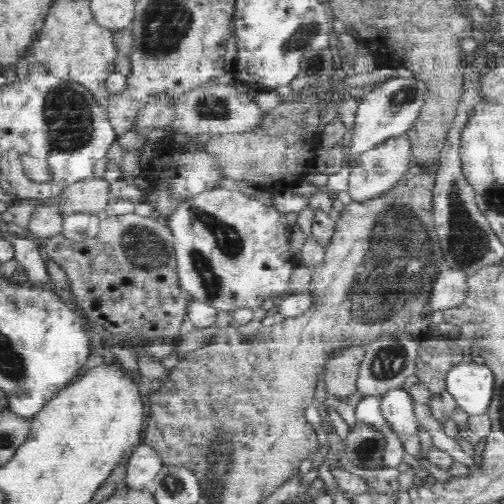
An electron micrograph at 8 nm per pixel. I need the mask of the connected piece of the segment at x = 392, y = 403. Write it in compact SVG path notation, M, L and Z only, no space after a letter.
M403 388L386 392L381 398L385 419L401 436L415 434L419 420L412 406L411 395Z

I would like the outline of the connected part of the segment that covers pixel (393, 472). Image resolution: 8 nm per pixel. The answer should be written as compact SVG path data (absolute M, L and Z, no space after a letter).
M345 458L341 459L340 464L344 466L344 470L358 473L372 493L395 499L398 496L400 483L398 483L397 479L401 474L398 467L388 467L384 468L384 470L363 470L362 468L357 468Z

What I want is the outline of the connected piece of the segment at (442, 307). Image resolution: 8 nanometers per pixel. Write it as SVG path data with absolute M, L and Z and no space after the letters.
M444 268L437 274L428 296L426 311L428 313L445 311L463 303L468 292L467 274Z

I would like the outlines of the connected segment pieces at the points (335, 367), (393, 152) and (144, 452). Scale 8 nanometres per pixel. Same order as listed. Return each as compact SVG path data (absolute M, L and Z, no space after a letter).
M353 346L342 349L332 358L323 377L327 395L334 395L340 402L344 402L358 390L356 380L364 355L364 347Z
M402 135L398 138L388 139L386 142L363 152L359 156L358 164L351 169L349 174L351 200L365 201L380 196L397 185L410 168L410 162L415 159L411 150L409 138L407 135Z
M139 443L125 458L126 483L132 489L144 489L161 470L163 463L158 452L146 443Z

